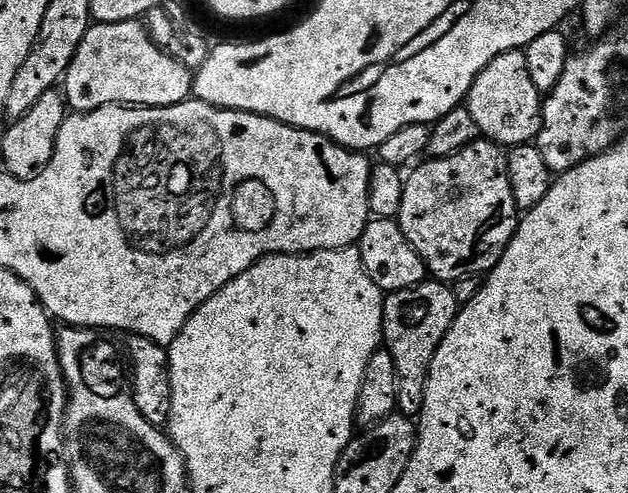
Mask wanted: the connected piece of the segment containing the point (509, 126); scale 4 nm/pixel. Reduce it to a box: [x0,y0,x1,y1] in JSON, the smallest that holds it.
[464,51,543,150]

